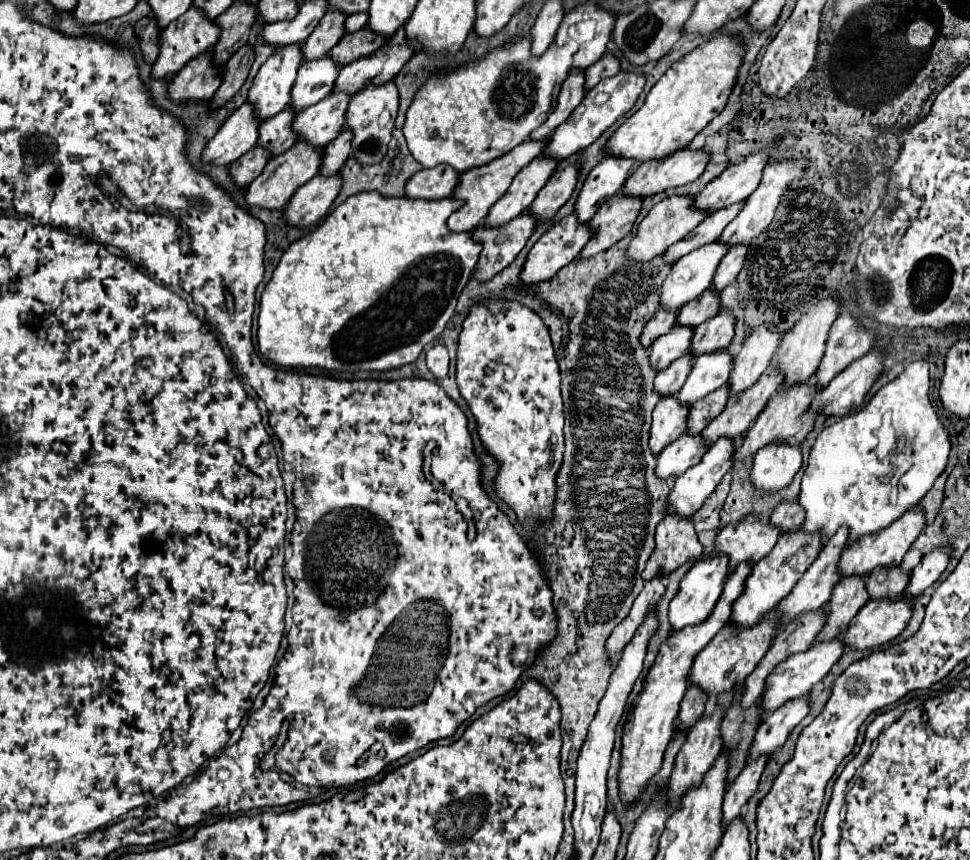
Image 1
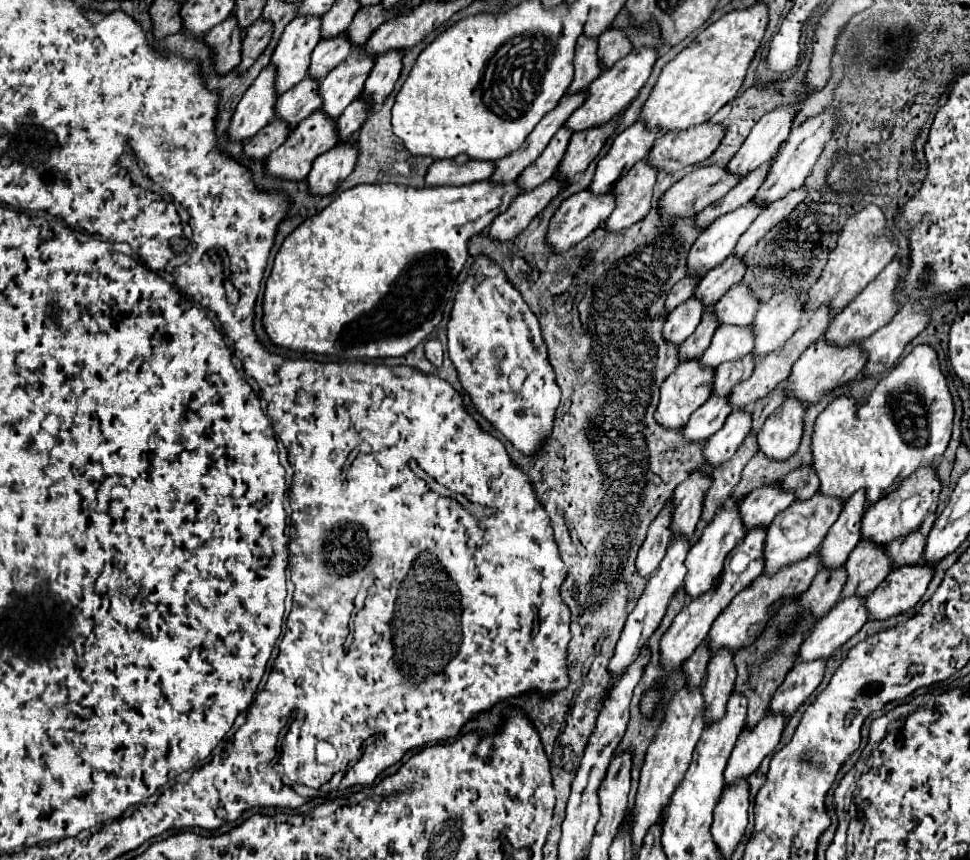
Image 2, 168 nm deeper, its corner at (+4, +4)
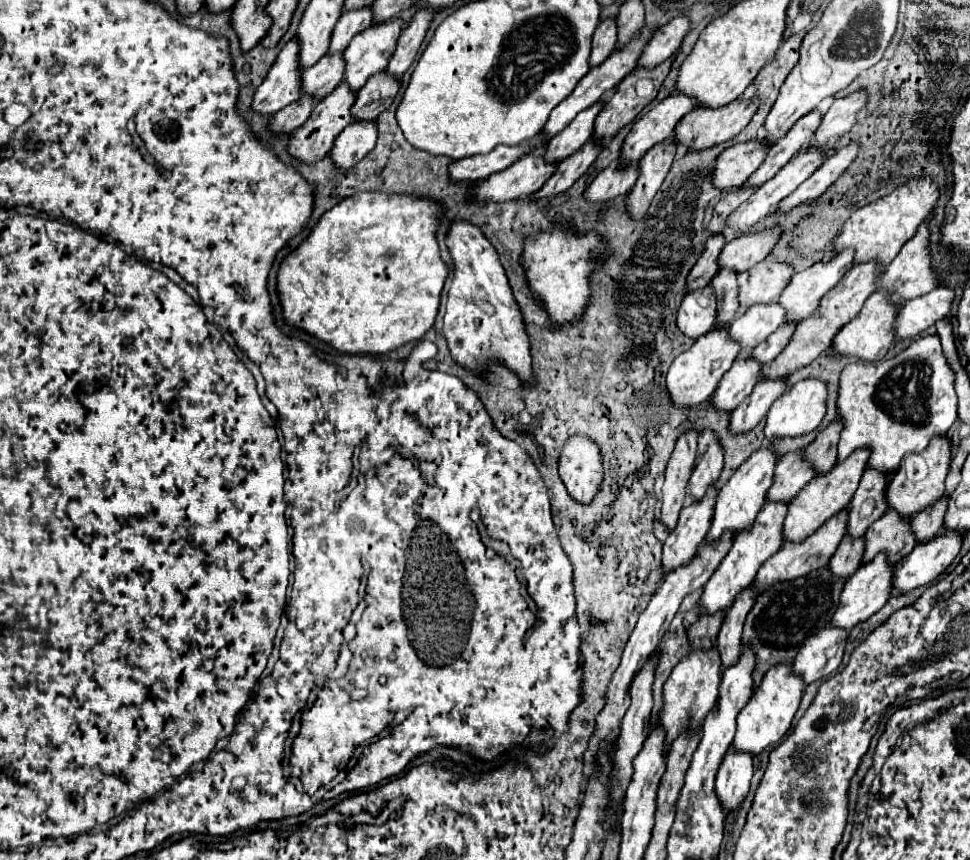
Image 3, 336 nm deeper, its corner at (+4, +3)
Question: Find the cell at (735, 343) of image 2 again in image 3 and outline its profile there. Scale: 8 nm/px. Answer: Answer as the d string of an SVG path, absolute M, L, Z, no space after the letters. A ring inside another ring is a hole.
M778 302L754 304L744 316L736 318L730 324L730 336L740 342L742 352L746 354L756 348L766 336L770 336L786 320L786 310Z

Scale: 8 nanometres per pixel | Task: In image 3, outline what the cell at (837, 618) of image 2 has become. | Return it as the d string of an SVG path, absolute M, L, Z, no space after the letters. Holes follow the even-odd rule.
M876 554L872 560L864 562L854 572L854 576L846 580L846 586L840 596L840 606L832 618L832 624L840 628L854 628L856 624L868 620L874 612L878 612L888 602L892 592L892 582L894 582L894 564L890 564L886 554Z

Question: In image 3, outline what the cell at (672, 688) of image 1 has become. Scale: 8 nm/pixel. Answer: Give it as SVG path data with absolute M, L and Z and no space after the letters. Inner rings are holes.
M766 502L762 506L762 512L758 512L754 524L750 528L746 528L746 532L742 532L742 536L734 538L730 552L724 556L724 560L720 562L720 566L716 568L716 572L712 574L708 584L704 586L702 602L698 608L700 614L714 614L718 610L728 610L732 606L732 602L736 600L736 594L740 594L754 580L758 568L770 556L774 556L778 552L778 548L784 544L782 524L784 524L786 512L788 512L786 502Z

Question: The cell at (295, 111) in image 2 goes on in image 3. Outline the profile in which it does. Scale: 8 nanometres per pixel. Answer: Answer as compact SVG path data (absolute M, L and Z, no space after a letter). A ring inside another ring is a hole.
M342 52L326 54L314 66L302 72L302 90L322 100L342 82Z

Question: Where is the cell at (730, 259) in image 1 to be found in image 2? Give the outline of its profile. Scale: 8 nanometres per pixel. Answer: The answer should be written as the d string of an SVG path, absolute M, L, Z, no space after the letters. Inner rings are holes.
M800 187L796 191L790 191L784 199L778 199L778 201L770 203L768 207L764 207L762 213L758 215L758 219L754 219L754 223L748 227L748 231L738 239L738 243L734 247L734 255L744 257L746 251L750 247L754 247L776 223L784 221L804 197L806 197L806 189Z

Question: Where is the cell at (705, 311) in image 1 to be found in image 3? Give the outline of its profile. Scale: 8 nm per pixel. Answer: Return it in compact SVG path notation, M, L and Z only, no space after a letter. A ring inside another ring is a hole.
M780 226L762 230L762 232L748 232L746 236L738 236L724 246L720 254L720 266L734 268L736 272L750 270L752 266L756 266L770 254L770 250L776 246L780 236L782 236Z

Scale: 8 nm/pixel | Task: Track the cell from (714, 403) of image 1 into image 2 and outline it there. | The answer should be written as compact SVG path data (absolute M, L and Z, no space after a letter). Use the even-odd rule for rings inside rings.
M746 355L744 359L738 361L726 361L722 365L718 365L718 369L714 371L714 381L712 381L712 395L726 395L732 391L732 387L744 379L748 379L752 375L756 361Z

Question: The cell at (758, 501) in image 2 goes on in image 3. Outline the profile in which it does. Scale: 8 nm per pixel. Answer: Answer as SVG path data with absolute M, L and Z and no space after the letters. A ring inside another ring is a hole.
M794 450L784 454L776 464L774 484L768 490L770 502L792 500L812 478L816 476L814 466L804 460L804 450Z

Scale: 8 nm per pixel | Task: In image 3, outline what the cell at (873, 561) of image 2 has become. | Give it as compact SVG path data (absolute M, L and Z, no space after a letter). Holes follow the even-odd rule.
M888 508L884 516L866 530L864 538L864 560L874 558L878 552L886 552L890 562L898 562L916 546L914 532L910 532L910 520L902 520L892 508Z

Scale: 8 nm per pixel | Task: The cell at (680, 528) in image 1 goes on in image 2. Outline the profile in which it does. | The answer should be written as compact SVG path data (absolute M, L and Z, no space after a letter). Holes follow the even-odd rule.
M696 471L674 489L674 515L670 521L672 537L690 539L694 535L694 527L700 519L702 501L708 487L710 481L704 477L704 473Z

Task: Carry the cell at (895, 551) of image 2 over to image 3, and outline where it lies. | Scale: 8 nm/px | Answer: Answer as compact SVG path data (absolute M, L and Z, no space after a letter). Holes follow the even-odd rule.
M946 496L936 500L930 508L924 508L914 516L912 530L916 534L918 542L926 542L942 532L942 516L946 514Z

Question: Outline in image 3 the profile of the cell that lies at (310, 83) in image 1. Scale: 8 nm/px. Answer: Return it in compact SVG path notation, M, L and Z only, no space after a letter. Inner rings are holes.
M356 8L350 12L346 10L332 32L330 54L342 52L350 44L354 34L366 30L368 26L372 26L372 8Z

